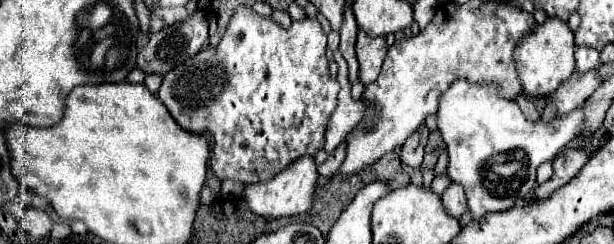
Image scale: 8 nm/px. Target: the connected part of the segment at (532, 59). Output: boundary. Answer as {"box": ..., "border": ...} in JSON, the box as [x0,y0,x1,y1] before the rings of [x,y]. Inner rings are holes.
{"box":[514,18,574,96],"border":[[[548,18],[544,24],[536,24],[514,48],[514,64],[518,70],[520,86],[526,96],[548,96],[570,78],[574,72],[574,34],[566,22]]]}

